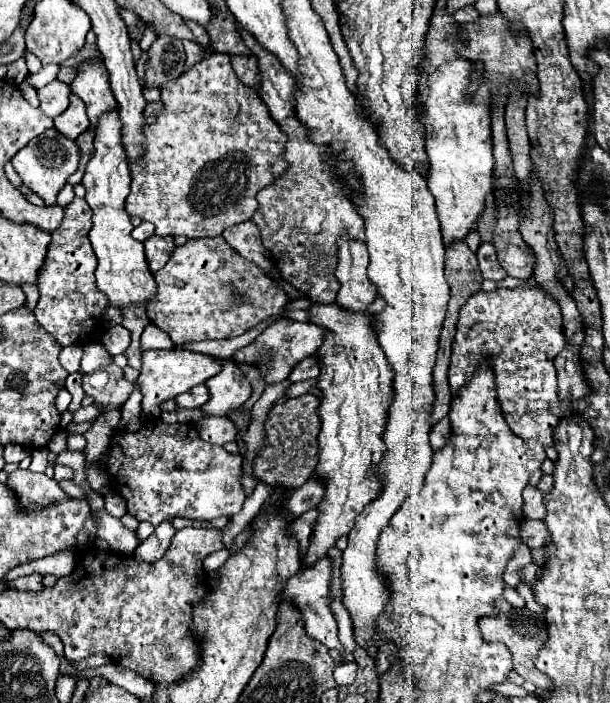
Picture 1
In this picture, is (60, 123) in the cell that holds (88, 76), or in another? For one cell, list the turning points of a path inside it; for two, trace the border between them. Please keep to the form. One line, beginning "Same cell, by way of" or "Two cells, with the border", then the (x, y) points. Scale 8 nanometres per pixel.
Two cells, with the border (72, 93), (78, 94), (79, 98), (81, 98), (81, 100), (85, 102), (87, 118), (90, 122), (90, 129)

